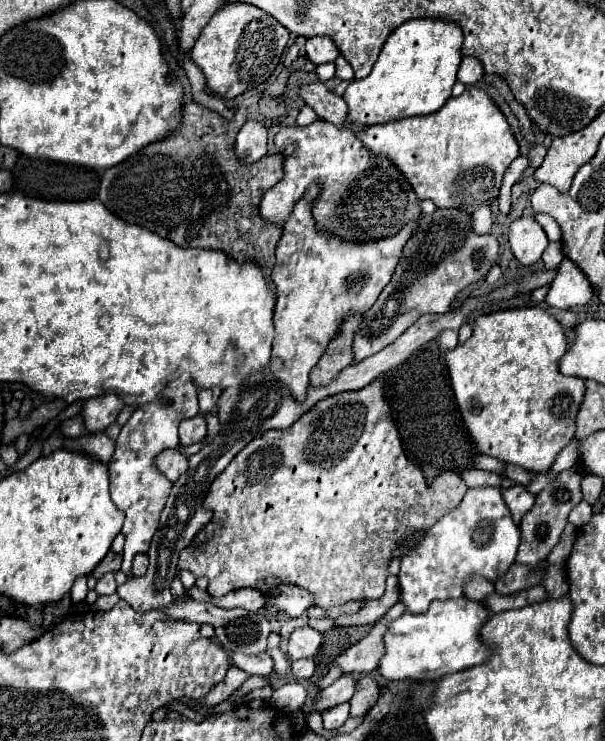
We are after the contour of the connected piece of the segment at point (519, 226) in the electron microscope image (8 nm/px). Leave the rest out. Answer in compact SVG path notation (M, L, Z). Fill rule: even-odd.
M520 216L518 220L514 220L510 224L510 232L508 232L508 240L510 240L510 250L512 254L524 264L524 266L532 266L540 260L544 248L548 246L548 238L546 232L542 230L542 226L530 218L530 216Z

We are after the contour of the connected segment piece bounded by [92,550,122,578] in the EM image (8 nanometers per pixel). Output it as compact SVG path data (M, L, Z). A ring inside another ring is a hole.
M108 552L106 556L104 556L104 560L96 566L96 570L92 572L94 574L94 578L102 578L106 572L116 572L116 570L120 570L120 564L122 564L122 554L116 554L116 552Z

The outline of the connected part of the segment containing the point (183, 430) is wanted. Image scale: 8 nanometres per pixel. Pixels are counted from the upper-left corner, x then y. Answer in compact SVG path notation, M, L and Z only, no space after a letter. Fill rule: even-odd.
M202 414L188 418L180 424L180 446L190 446L206 438L206 420Z

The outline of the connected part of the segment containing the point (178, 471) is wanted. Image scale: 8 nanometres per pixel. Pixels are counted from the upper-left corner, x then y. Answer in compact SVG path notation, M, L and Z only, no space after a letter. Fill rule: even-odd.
M180 448L176 450L164 450L156 456L154 460L156 468L170 480L170 482L176 482L188 468L188 458L180 452Z

